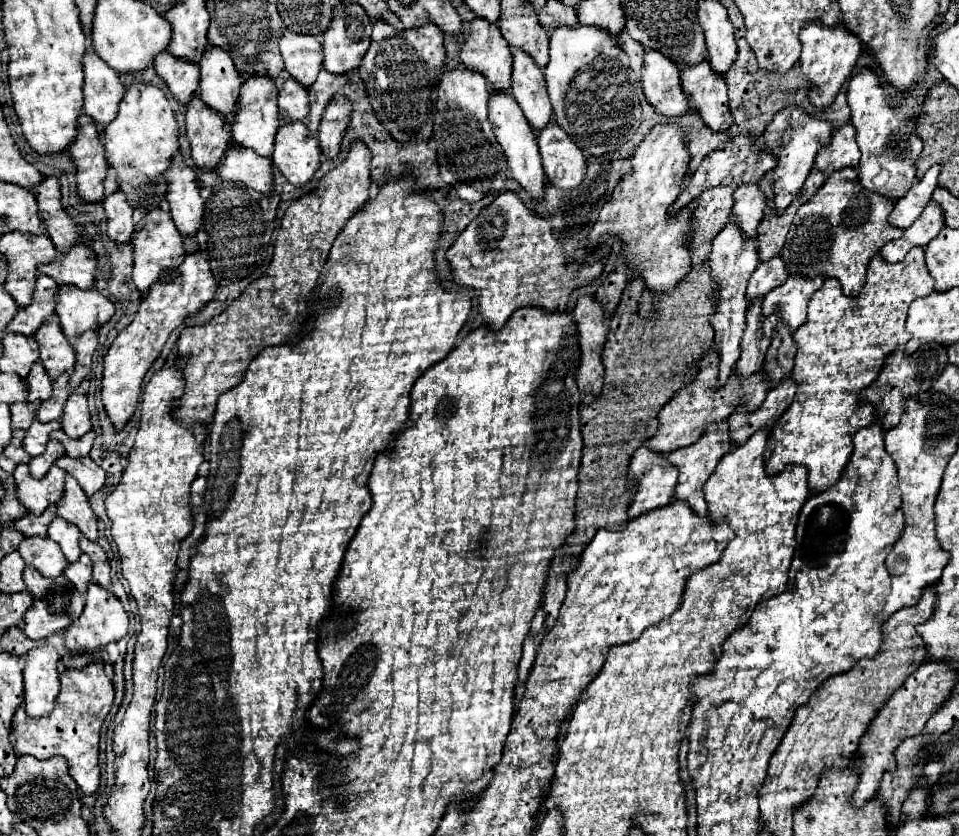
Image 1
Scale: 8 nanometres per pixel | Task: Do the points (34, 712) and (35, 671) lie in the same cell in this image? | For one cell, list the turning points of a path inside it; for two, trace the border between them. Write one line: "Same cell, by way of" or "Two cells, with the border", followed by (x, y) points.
Same cell, by way of (35, 695)

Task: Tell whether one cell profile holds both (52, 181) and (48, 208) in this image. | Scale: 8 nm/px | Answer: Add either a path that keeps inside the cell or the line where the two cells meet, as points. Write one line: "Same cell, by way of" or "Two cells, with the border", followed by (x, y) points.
Same cell, by way of (42, 200)

